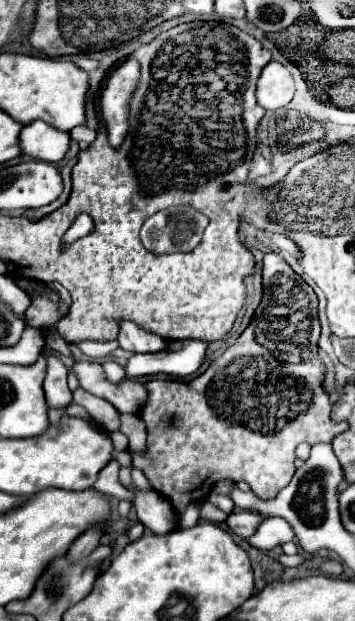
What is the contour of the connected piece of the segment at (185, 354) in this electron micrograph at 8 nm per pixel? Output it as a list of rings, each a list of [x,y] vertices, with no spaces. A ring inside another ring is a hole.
[[[178,340],[162,352],[132,354],[124,366],[126,378],[140,378],[150,374],[188,376],[200,368],[206,346],[208,344],[196,340]]]

